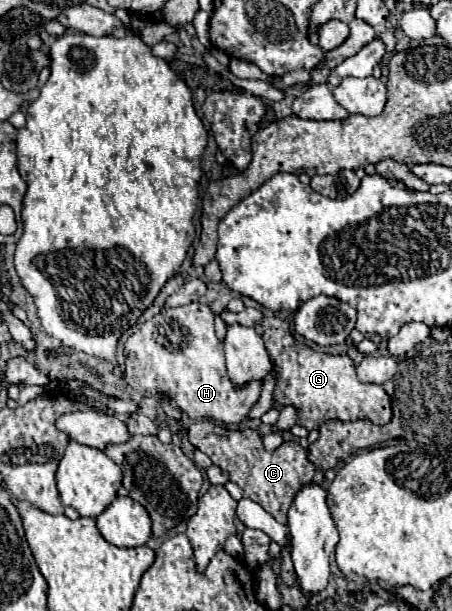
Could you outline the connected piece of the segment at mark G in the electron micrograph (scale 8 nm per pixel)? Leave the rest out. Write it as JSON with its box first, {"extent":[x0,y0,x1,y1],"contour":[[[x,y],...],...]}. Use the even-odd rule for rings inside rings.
{"extent":[263,317,391,431],"contour":[[[279,317],[263,319],[263,341],[273,363],[275,391],[273,401],[281,407],[293,405],[299,413],[297,425],[307,431],[319,429],[325,421],[357,421],[367,419],[375,425],[385,425],[391,421],[391,399],[381,385],[361,383],[355,373],[355,363],[347,355],[319,353],[305,343],[295,341],[289,331],[289,323]]]}

